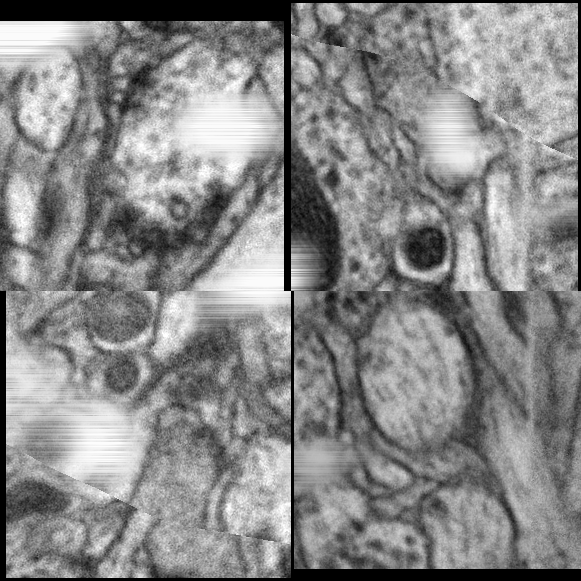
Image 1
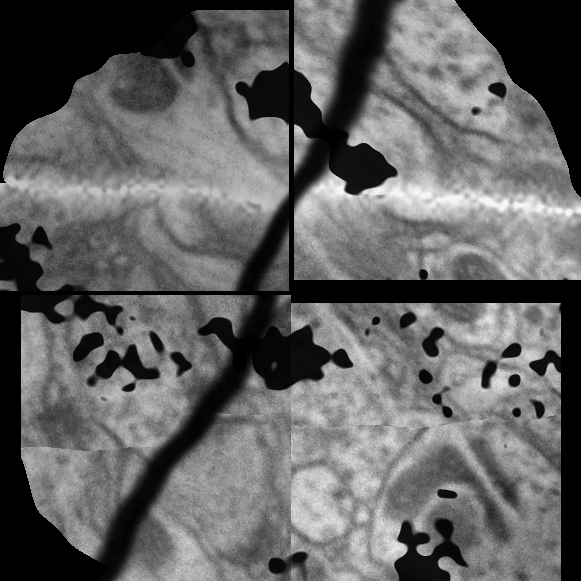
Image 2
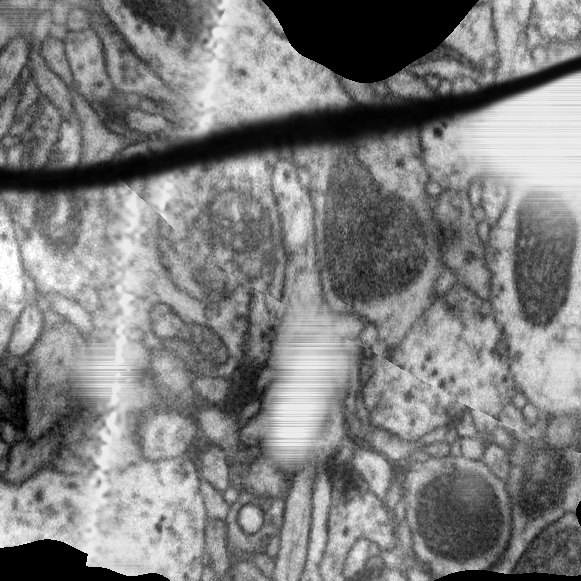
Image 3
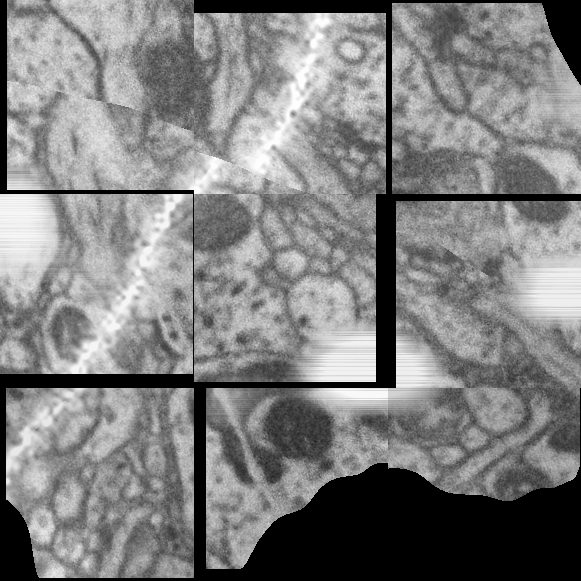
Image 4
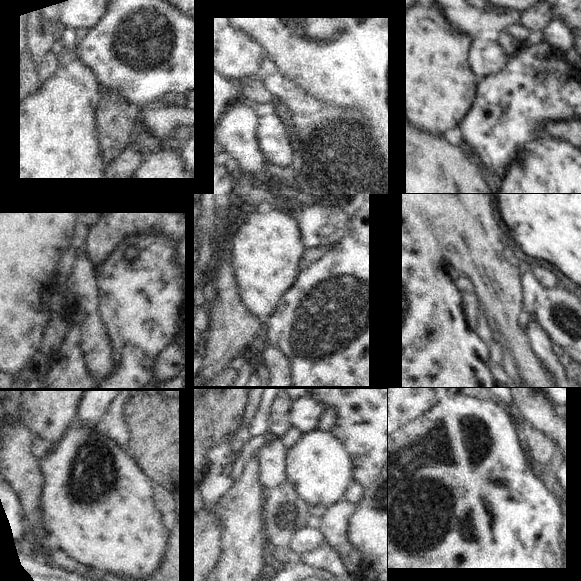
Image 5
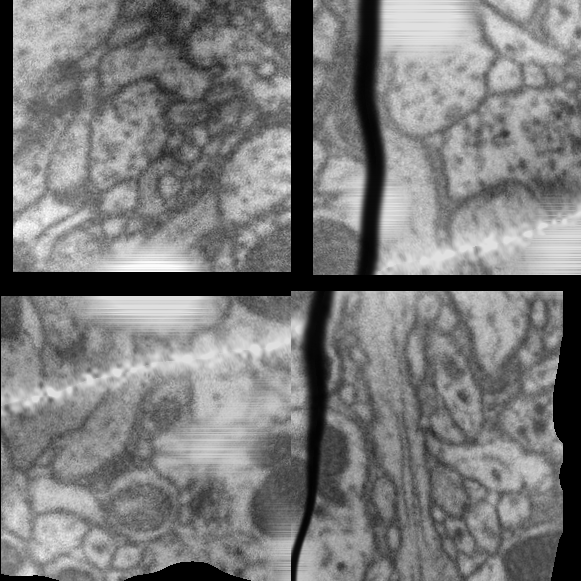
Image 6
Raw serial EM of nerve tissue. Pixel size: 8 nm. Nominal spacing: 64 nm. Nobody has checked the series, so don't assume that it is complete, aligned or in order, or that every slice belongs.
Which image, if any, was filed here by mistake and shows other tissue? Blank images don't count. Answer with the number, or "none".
3

